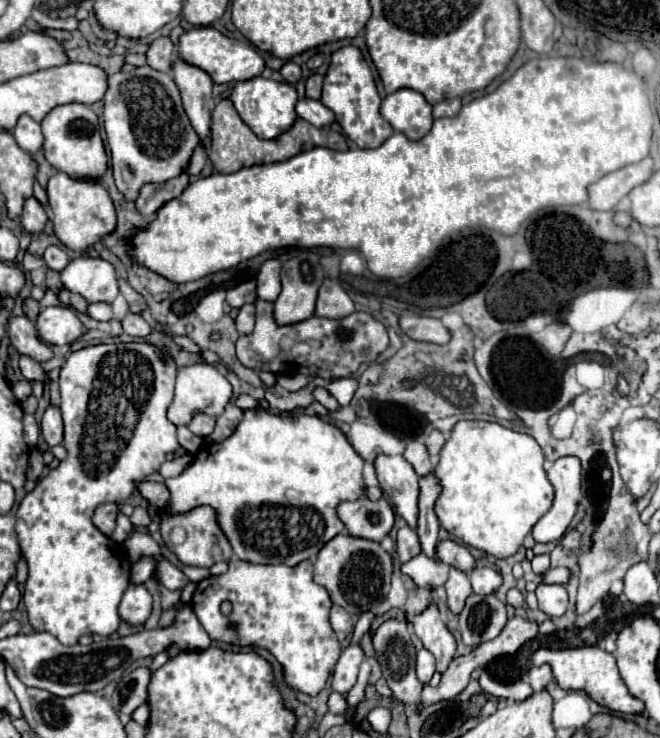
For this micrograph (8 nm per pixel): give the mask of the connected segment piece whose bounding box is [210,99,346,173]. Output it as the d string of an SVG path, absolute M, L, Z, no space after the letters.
M222 99L214 111L212 111L212 127L210 127L210 161L214 165L216 171L220 173L234 173L240 171L242 167L252 167L252 165L262 165L262 163L276 163L276 161L284 161L290 159L306 149L312 147L346 147L344 139L336 133L332 133L330 129L316 129L312 127L308 121L304 119L296 119L294 125L290 129L286 129L280 137L270 139L270 141L262 141L258 139L248 125L244 125L244 121L240 119L240 115L236 113L234 105L230 99Z

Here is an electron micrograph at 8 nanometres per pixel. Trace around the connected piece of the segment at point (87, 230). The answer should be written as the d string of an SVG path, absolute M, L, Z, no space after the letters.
M62 171L48 179L48 201L54 213L54 233L56 237L74 251L84 251L92 243L100 241L104 235L112 233L116 227L116 213L110 193L102 181L88 179L88 177L70 177Z

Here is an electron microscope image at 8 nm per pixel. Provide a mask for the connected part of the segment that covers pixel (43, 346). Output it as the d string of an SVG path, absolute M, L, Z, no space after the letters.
M12 317L8 321L10 343L22 353L36 361L50 361L54 357L52 347L38 339L38 331L28 317Z

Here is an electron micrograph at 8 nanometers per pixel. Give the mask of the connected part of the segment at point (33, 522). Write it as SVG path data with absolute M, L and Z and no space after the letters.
M146 341L90 345L72 351L60 369L60 409L64 417L64 447L68 449L68 459L38 481L36 489L24 497L16 513L16 533L30 569L24 589L30 625L36 631L52 633L64 645L76 645L78 637L92 633L108 637L120 625L118 603L130 583L130 559L126 549L102 535L90 519L98 505L126 501L132 495L136 481L156 473L166 461L166 453L176 453L180 449L176 425L166 417L166 409L174 395L174 381L174 359L162 359L160 349Z

